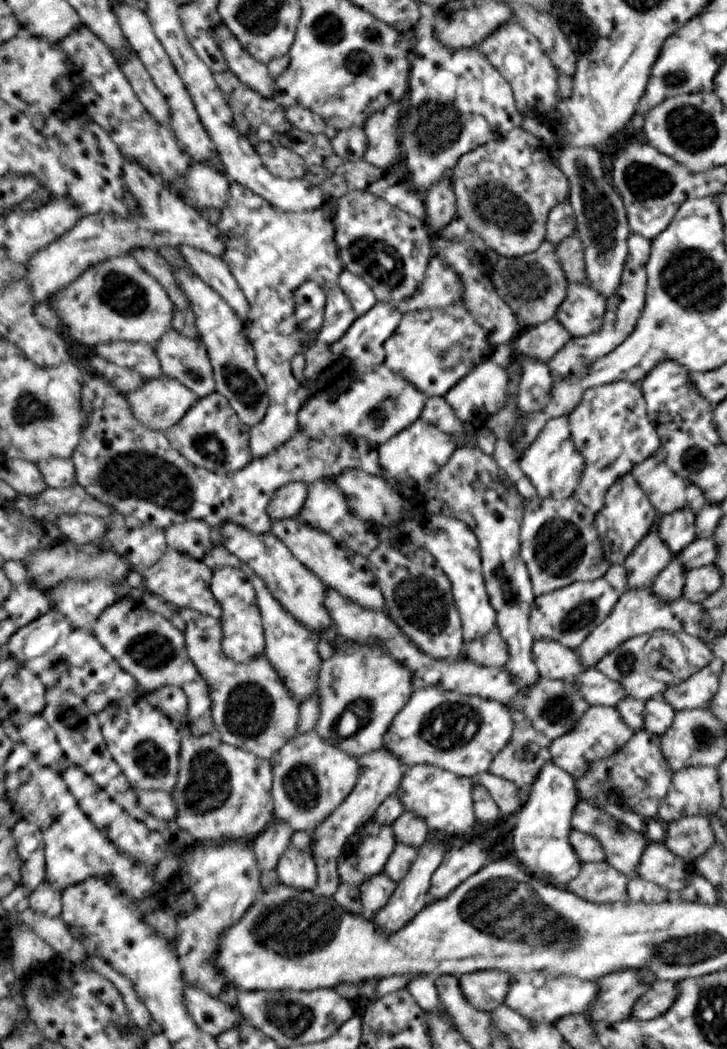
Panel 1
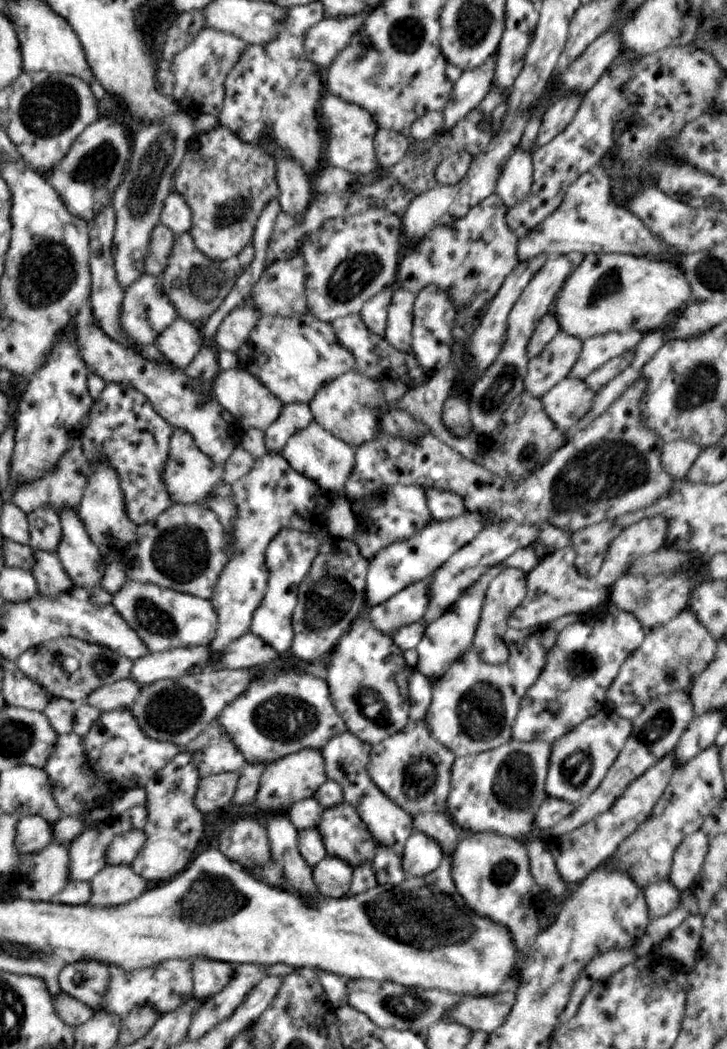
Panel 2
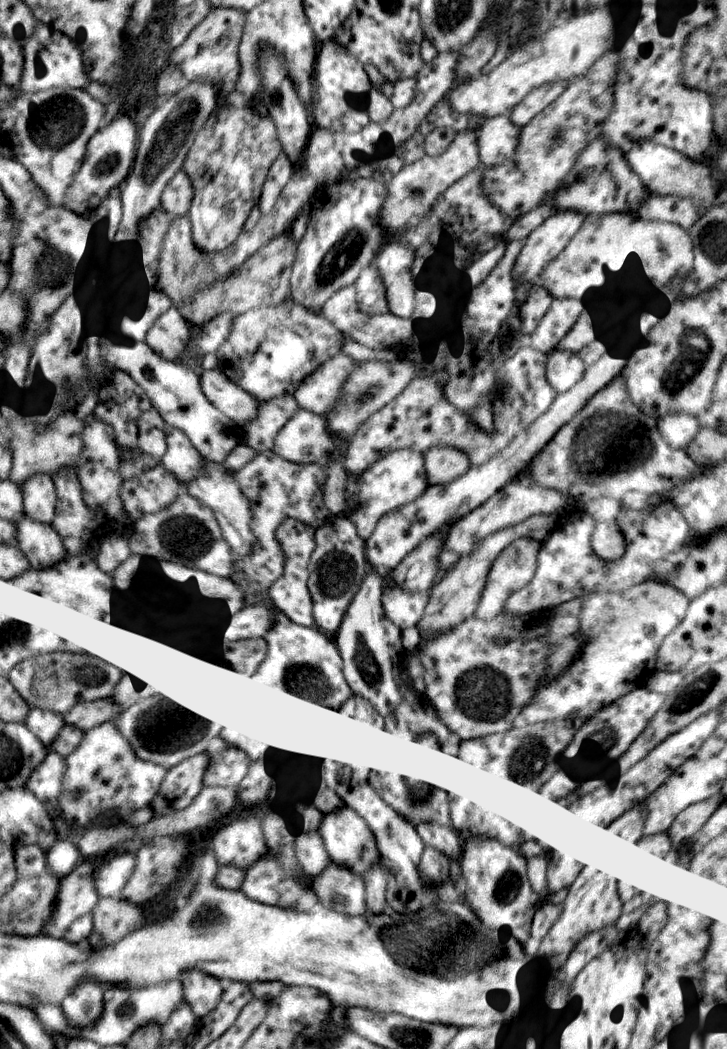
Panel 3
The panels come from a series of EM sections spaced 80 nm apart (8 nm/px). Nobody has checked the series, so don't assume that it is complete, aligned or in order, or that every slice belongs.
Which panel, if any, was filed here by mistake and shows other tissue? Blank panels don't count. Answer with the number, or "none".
none

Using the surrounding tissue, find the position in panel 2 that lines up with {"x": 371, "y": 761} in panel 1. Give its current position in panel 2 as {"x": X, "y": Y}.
{"x": 358, "y": 758}

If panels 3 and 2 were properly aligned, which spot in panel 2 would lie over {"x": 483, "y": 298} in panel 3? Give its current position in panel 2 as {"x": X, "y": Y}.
{"x": 482, "y": 338}

